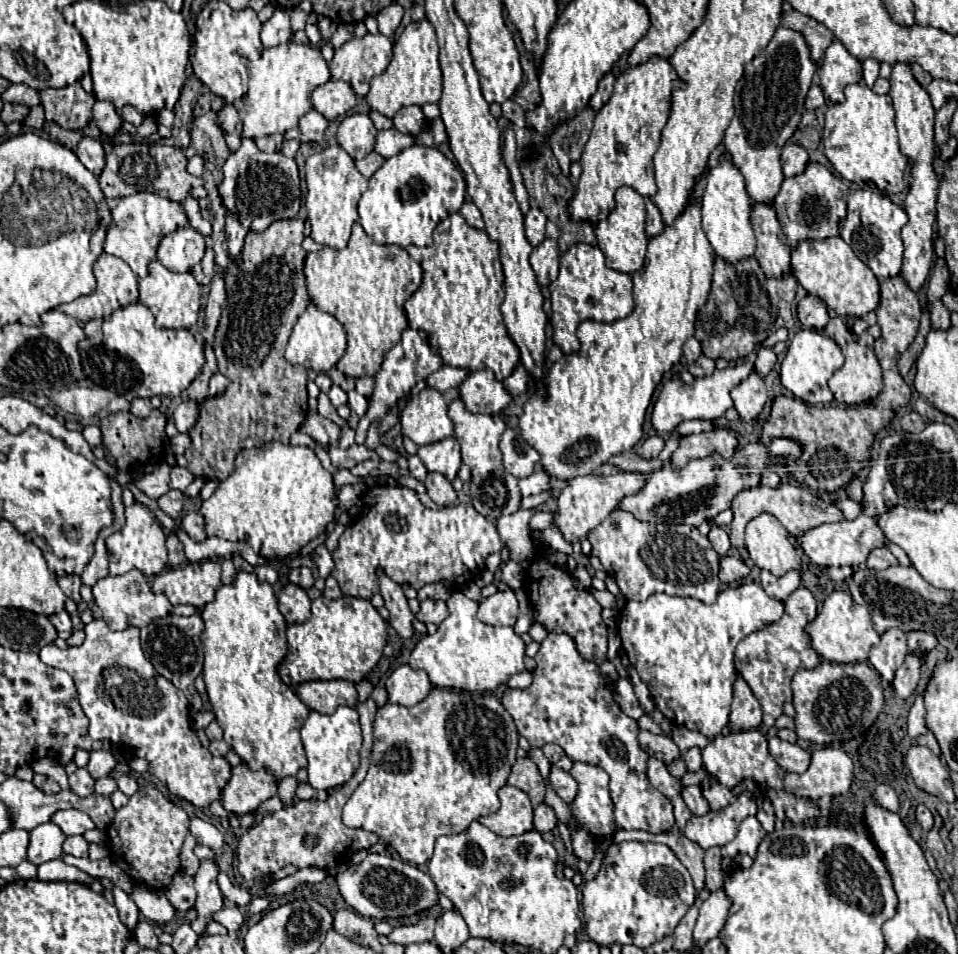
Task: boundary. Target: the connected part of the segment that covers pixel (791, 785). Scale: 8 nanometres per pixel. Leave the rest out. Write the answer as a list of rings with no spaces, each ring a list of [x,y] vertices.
[[[824,746],[812,752],[810,768],[804,774],[788,774],[784,786],[788,792],[812,800],[846,794],[854,778],[852,770],[852,760],[844,750]]]

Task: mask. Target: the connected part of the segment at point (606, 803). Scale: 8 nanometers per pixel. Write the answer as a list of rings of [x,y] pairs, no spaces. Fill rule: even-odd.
[[[576,762],[570,774],[578,782],[578,796],[570,804],[576,820],[592,836],[612,836],[616,832],[612,818],[614,804],[606,784],[606,772],[598,766]]]

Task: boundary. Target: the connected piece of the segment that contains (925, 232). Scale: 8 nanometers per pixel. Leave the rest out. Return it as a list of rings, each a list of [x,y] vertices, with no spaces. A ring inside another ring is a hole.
[[[894,64],[890,76],[890,98],[896,110],[896,128],[900,138],[900,150],[908,158],[910,172],[908,172],[908,196],[904,202],[904,210],[908,214],[908,224],[902,228],[902,242],[904,242],[904,266],[902,276],[906,284],[920,292],[926,284],[928,274],[934,266],[934,222],[936,222],[936,204],[938,204],[938,188],[940,180],[934,170],[936,158],[936,142],[934,142],[934,108],[926,90],[914,80],[908,64]]]

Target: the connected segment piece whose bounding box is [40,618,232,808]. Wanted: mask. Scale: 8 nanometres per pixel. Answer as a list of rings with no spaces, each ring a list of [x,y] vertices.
[[[94,618],[84,626],[86,640],[82,646],[74,646],[68,650],[60,650],[56,644],[48,644],[40,652],[40,660],[52,668],[60,668],[74,678],[80,706],[90,720],[88,734],[92,740],[108,740],[114,746],[122,748],[128,758],[144,758],[148,762],[148,772],[166,784],[170,800],[186,800],[196,808],[208,808],[212,802],[222,798],[222,790],[230,782],[232,766],[224,756],[212,756],[208,748],[204,748],[190,726],[188,716],[188,700],[186,696],[170,684],[164,676],[160,676],[154,666],[146,660],[140,648],[140,630],[128,626],[122,632],[114,632],[102,618]]]

